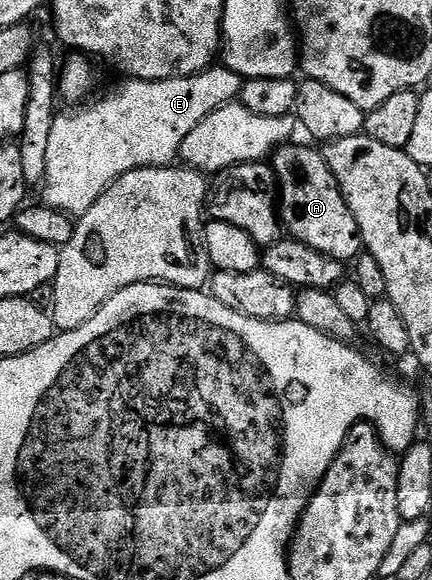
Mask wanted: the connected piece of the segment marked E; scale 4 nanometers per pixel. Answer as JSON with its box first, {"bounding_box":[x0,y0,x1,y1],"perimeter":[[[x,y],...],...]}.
{"bounding_box":[41,68,243,215],"perimeter":[[[209,68],[203,73],[193,73],[190,77],[173,77],[163,81],[126,79],[123,85],[116,86],[107,97],[99,101],[91,100],[75,108],[78,109],[75,113],[59,112],[52,123],[52,136],[48,139],[46,179],[41,190],[41,200],[62,213],[81,215],[88,211],[88,207],[92,207],[92,203],[96,203],[96,199],[100,199],[100,195],[104,195],[112,182],[128,171],[173,166],[179,160],[184,139],[204,122],[205,117],[239,100],[243,77],[229,71],[214,72],[213,68]]]}

